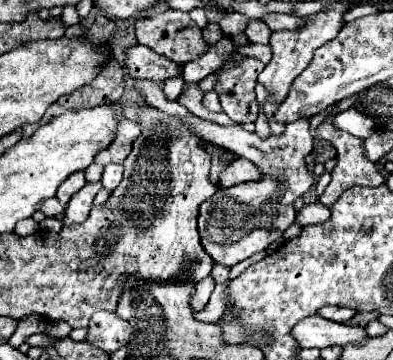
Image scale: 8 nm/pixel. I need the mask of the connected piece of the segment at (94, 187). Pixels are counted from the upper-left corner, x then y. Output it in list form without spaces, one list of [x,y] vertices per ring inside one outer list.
[[[85,183],[85,187],[75,193],[65,209],[65,225],[71,225],[71,223],[83,223],[87,217],[89,217],[89,211],[91,211],[91,205],[93,205],[93,199],[95,195],[99,193],[101,189],[101,183]]]

